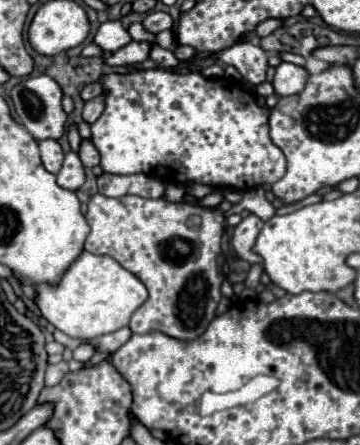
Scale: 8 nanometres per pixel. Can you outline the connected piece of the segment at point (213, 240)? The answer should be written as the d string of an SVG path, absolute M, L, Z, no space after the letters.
M97 193L89 199L85 217L91 233L85 251L113 257L149 289L149 299L131 317L133 333L159 331L179 341L193 341L205 333L221 299L223 211L229 207L227 201L217 209L203 209L189 203L171 203L163 197L143 199L137 195L111 199Z

